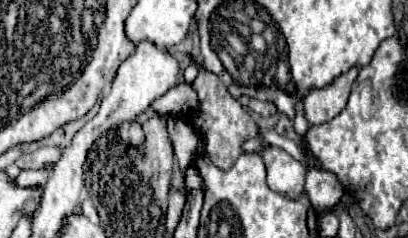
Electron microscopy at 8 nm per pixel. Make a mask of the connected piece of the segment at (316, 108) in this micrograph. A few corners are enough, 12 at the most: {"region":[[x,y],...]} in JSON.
{"region":[[358,68],[304,100],[308,124],[324,124],[348,102]]}

